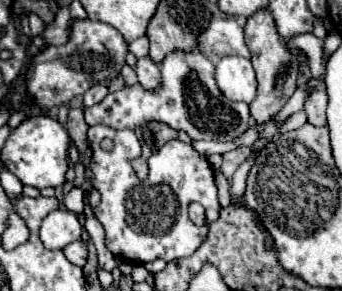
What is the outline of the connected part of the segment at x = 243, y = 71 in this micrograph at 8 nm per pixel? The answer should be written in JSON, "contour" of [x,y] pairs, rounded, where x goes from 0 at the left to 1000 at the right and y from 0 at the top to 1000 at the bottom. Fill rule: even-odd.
{"contour":[[[652,196],[629,230],[629,278],[646,320],[675,347],[734,354],[751,326],[746,237],[716,196]]]}

